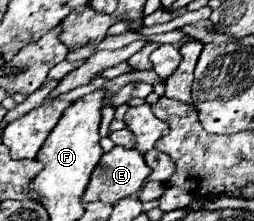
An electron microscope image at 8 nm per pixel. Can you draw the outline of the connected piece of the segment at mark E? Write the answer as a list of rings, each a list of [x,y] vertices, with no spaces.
[[[115,146],[111,152],[103,154],[101,162],[93,170],[89,188],[83,194],[83,202],[117,202],[125,196],[133,196],[141,190],[149,174],[151,168],[145,164],[145,158],[137,148]]]

